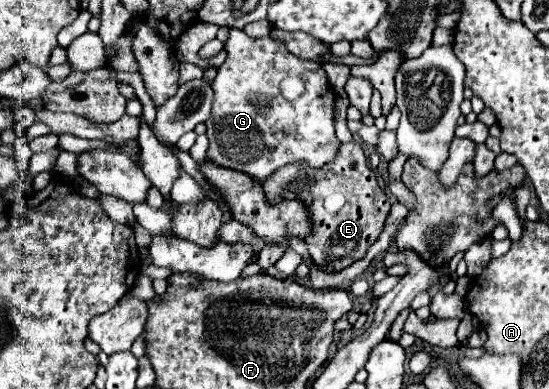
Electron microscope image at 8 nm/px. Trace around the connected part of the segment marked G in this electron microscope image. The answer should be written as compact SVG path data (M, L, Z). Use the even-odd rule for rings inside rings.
M228 29L228 41L226 41L228 57L220 65L218 75L214 79L214 103L212 103L212 115L206 121L206 135L210 139L208 147L208 157L230 169L244 171L260 181L270 177L276 169L288 165L288 163L298 163L306 161L310 167L322 167L338 155L338 137L334 133L334 101L336 93L328 85L326 71L322 69L320 63L312 61L302 61L300 57L294 57L282 43L262 37L262 39L252 39L240 29ZM296 75L304 81L306 91L302 97L288 101L280 93L280 81L284 77Z

